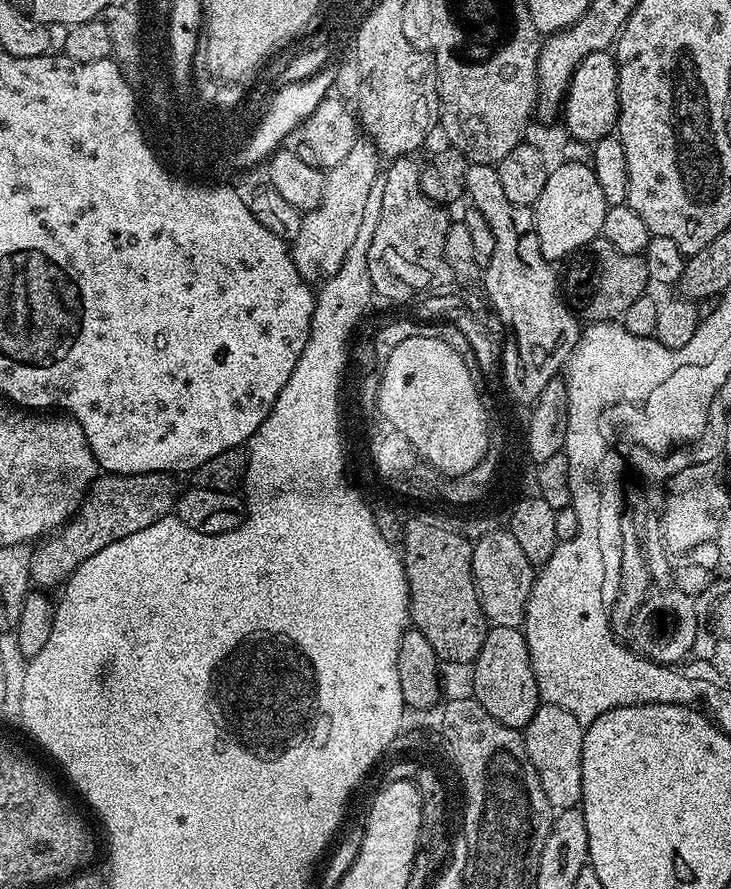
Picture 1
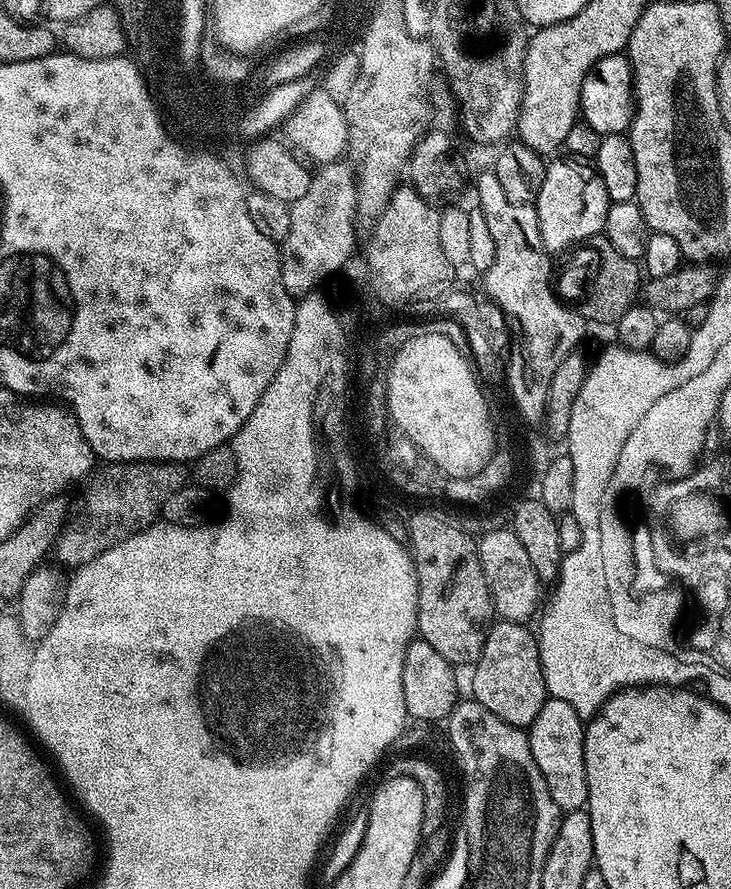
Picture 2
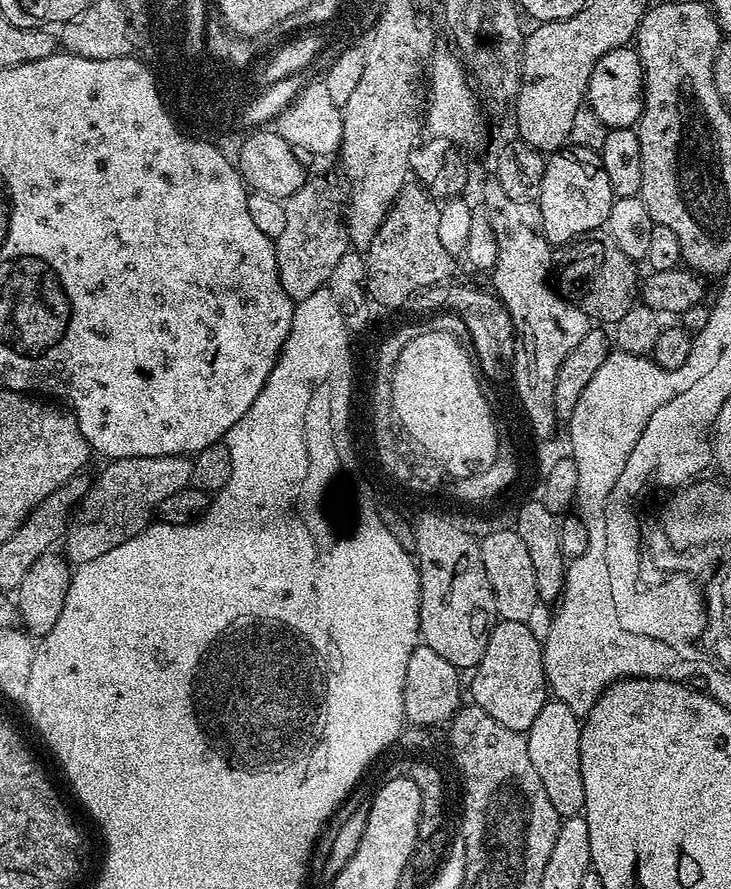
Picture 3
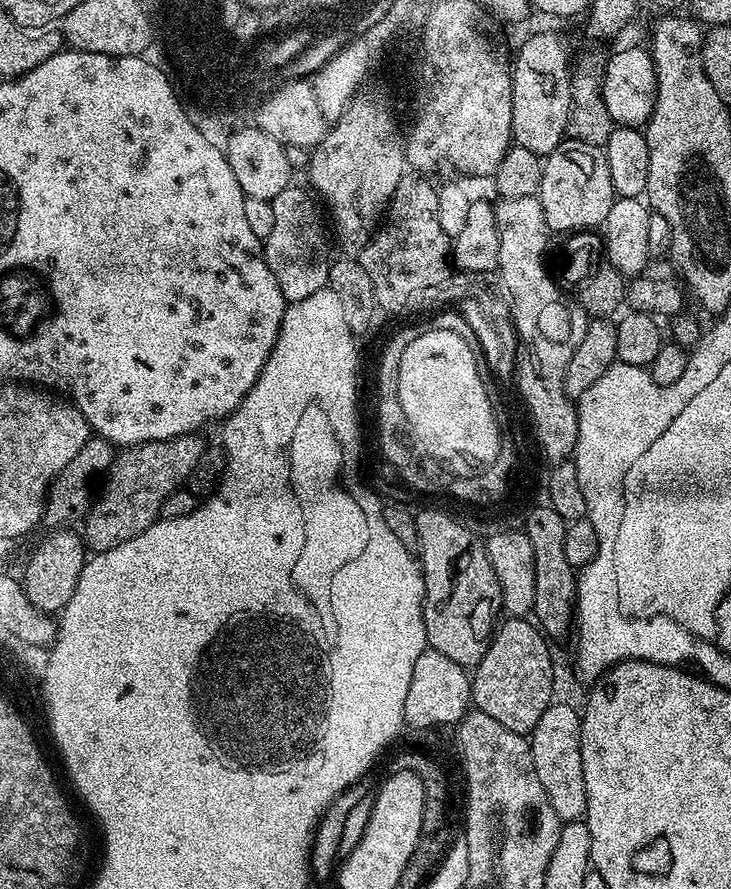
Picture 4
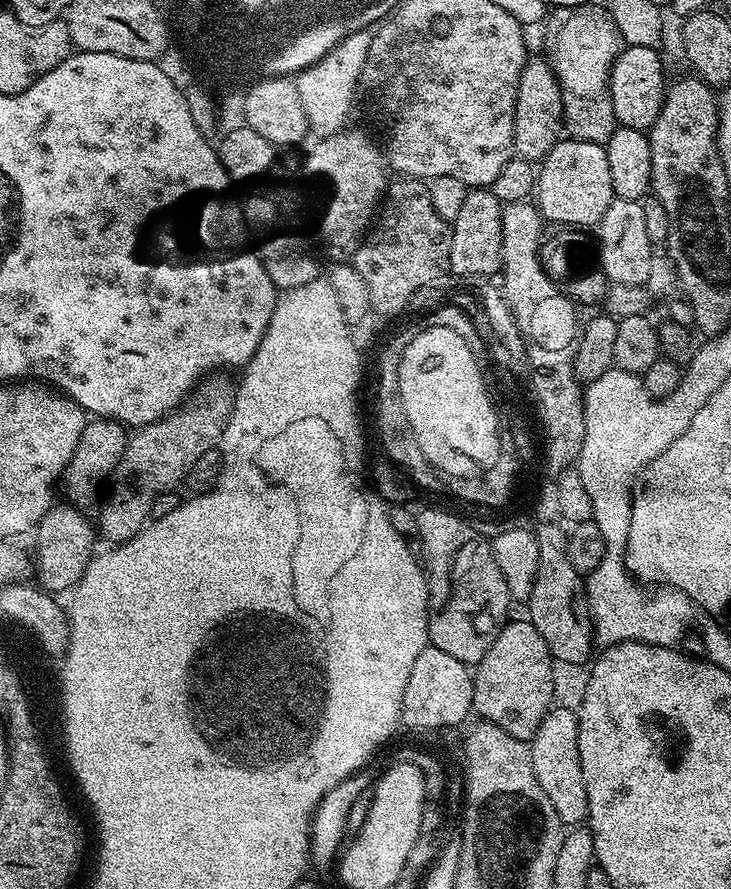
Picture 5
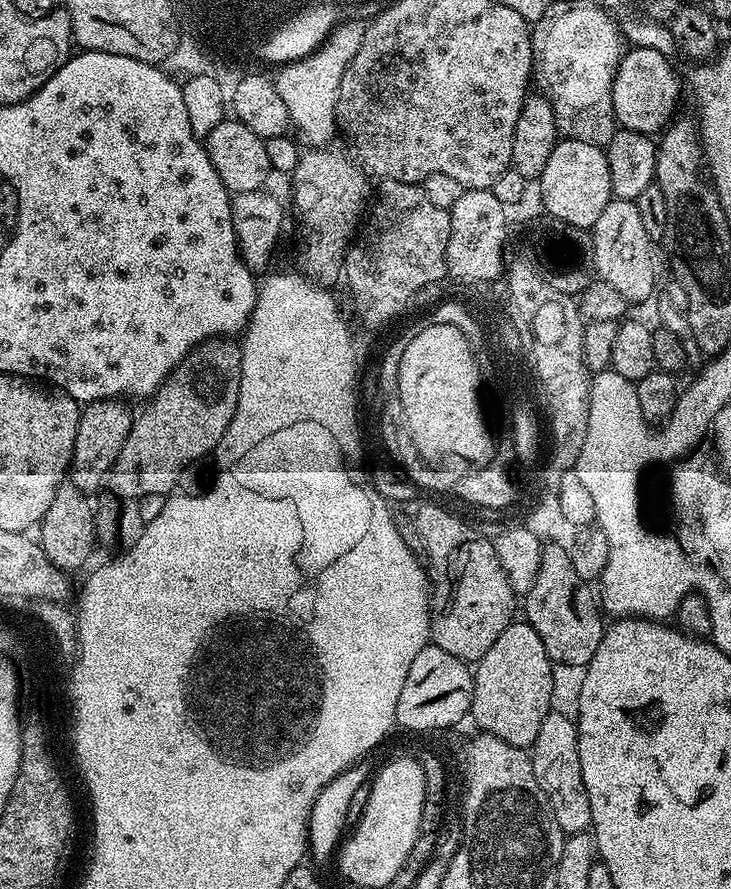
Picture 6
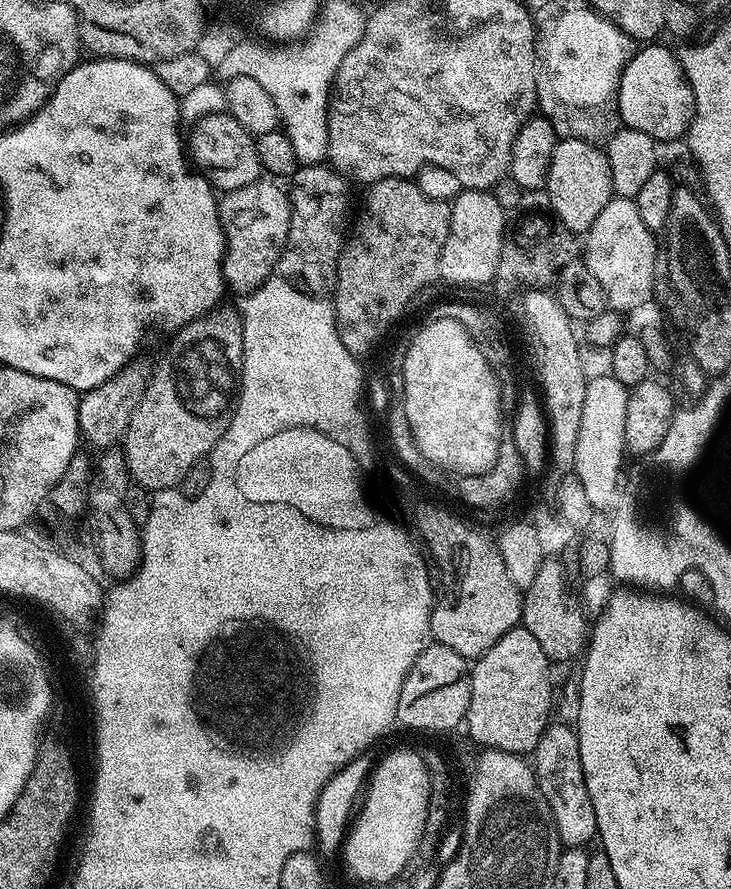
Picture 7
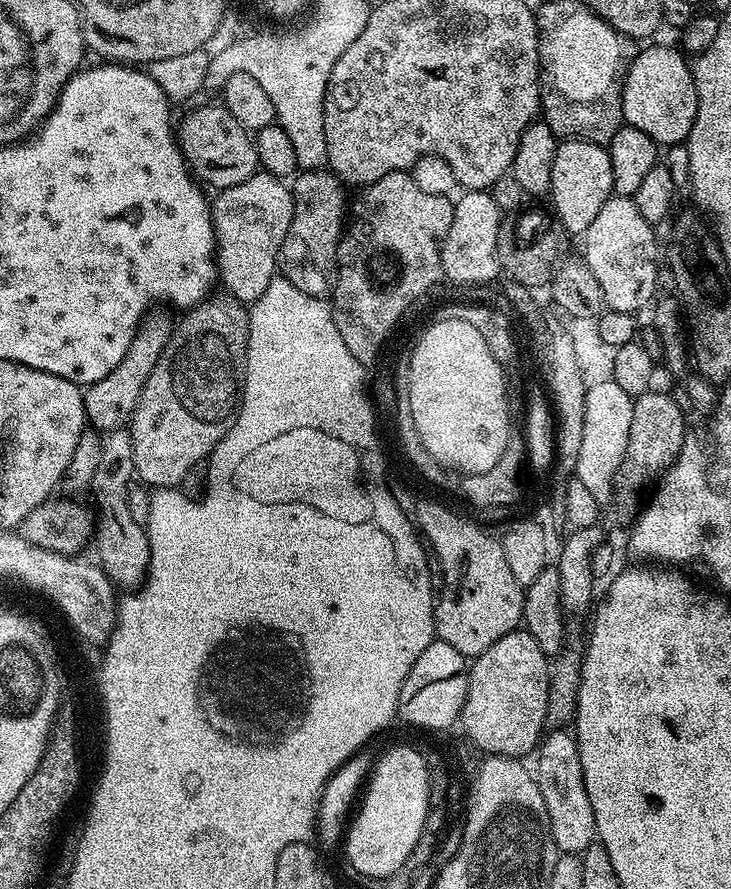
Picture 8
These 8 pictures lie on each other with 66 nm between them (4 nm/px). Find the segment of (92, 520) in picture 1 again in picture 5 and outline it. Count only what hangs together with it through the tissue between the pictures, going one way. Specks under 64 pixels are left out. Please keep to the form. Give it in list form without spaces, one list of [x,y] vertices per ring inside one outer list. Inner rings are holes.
[[[220,370],[213,371],[192,389],[188,399],[175,412],[162,417],[158,422],[147,424],[144,428],[135,429],[129,435],[128,445],[122,454],[122,462],[118,462],[118,466],[112,471],[110,477],[112,493],[108,496],[108,504],[102,505],[103,503],[101,503],[99,505],[101,508],[98,532],[99,535],[101,532],[109,540],[109,545],[125,544],[128,540],[134,539],[140,529],[149,523],[157,496],[163,492],[173,491],[183,481],[190,466],[194,466],[194,462],[198,462],[198,458],[202,458],[202,454],[206,454],[206,450],[219,445],[222,430],[226,430],[226,422],[230,418],[232,407],[236,401],[237,385],[228,376],[231,375]]]

